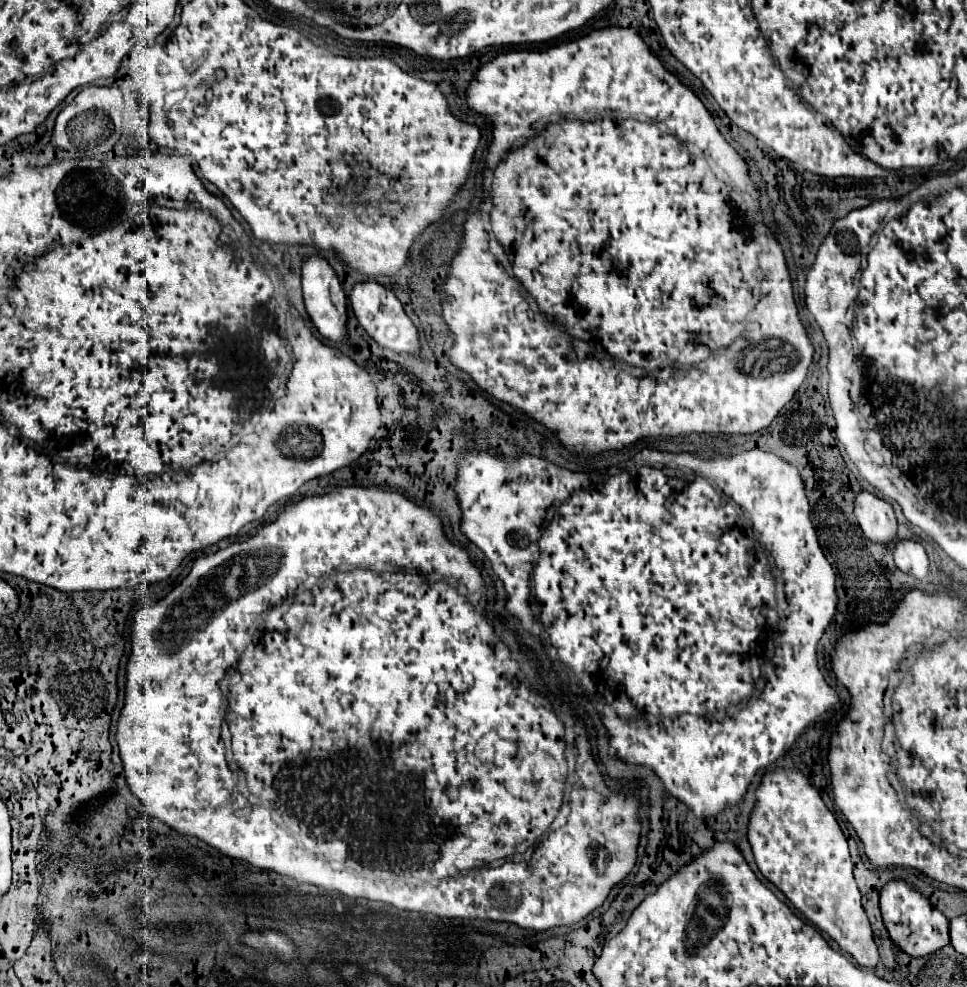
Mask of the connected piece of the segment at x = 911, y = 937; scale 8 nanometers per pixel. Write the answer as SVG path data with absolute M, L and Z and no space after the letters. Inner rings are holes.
M892 879L884 883L880 891L880 909L892 941L896 941L896 945L912 957L924 957L950 943L946 915L940 909L934 909L934 905L904 879Z

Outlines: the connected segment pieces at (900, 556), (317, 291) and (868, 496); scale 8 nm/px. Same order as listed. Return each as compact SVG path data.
M900 541L894 549L894 561L900 571L904 571L910 577L928 577L930 573L930 561L924 551L924 547L916 541Z
M308 257L302 263L302 287L304 287L304 305L318 333L332 343L348 343L348 313L346 313L346 295L332 267L322 257Z
M862 491L856 497L856 507L854 507L854 515L858 519L858 525L862 527L864 535L880 545L886 545L888 541L892 541L896 537L898 531L898 523L896 523L896 515L890 503L886 503L884 499L878 499L876 495Z

